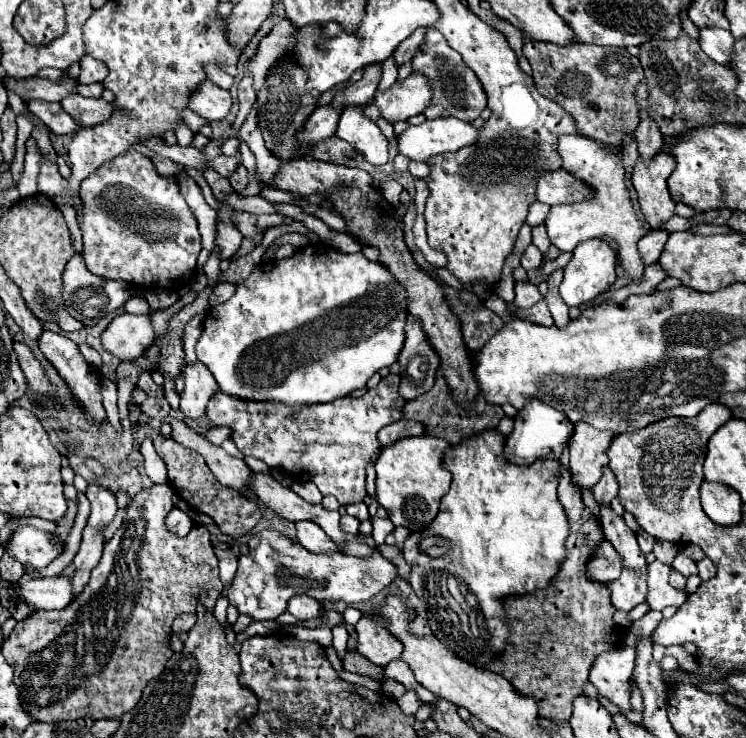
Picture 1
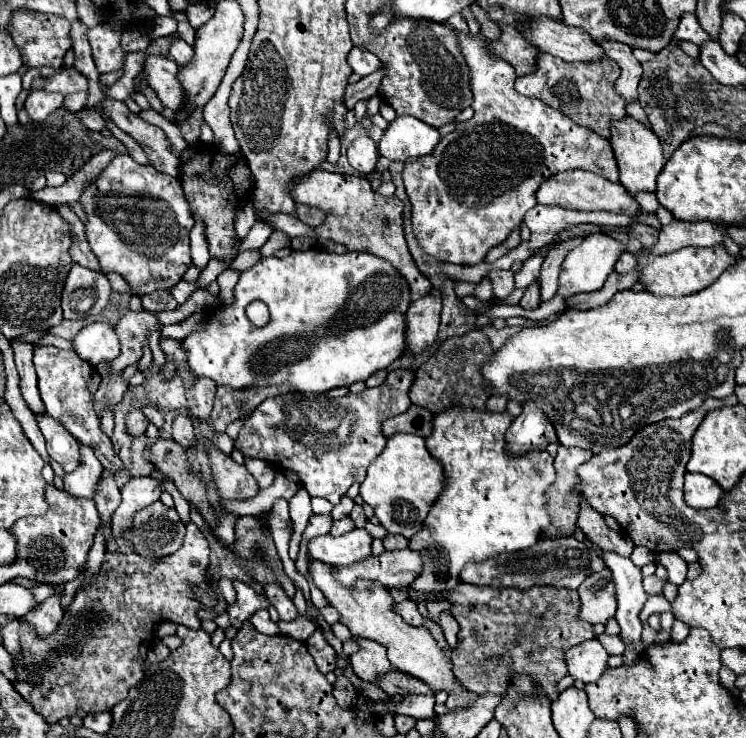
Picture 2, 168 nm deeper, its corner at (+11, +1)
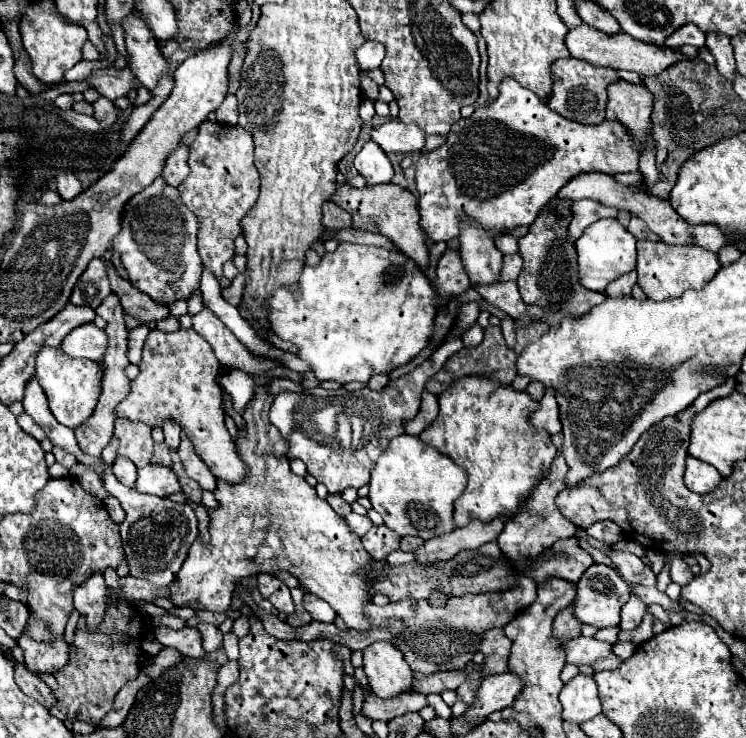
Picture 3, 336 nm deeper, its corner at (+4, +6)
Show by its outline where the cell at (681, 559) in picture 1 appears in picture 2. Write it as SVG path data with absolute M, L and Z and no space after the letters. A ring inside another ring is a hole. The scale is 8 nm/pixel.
M673 551L667 553L659 553L657 555L657 563L663 565L667 569L667 581L673 585L681 585L685 581L687 575L687 563Z

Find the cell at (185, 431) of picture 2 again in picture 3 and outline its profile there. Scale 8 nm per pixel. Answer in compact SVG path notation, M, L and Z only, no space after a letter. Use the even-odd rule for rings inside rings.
M182 434L182 442L180 442L180 448L178 448L178 454L180 454L182 464L186 468L186 474L190 478L194 478L204 490L216 490L216 476L208 470L204 460L196 454L194 444L188 438L188 434Z

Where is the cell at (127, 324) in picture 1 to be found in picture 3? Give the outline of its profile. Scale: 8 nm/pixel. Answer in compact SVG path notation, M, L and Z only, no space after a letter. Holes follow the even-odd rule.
M82 324L74 328L60 346L68 356L74 358L88 358L88 360L102 360L108 350L108 334L106 330L98 328L96 324Z

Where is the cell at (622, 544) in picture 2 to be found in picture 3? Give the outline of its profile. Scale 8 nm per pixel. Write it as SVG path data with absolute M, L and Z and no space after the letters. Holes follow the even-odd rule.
M608 546L606 554L610 556L610 560L616 564L618 572L622 574L622 578L626 582L632 584L644 584L644 586L654 586L656 584L656 574L652 572L650 566L646 566L636 554L628 552L628 550L614 550L612 546Z

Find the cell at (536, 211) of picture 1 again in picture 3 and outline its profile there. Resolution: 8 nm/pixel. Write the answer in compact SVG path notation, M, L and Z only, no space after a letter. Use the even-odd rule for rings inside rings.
M508 234L506 238L494 240L494 244L496 244L496 248L498 248L502 254L514 254L514 252L518 252L518 238L512 236L512 234Z

